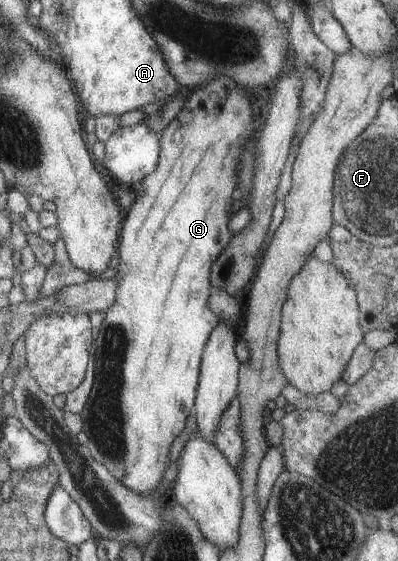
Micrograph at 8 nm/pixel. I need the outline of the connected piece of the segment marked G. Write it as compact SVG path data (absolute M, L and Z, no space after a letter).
M216 78L210 83L200 85L191 96L188 96L182 112L178 114L160 132L160 153L154 172L148 174L133 189L135 193L134 202L124 218L118 244L118 266L116 267L117 290L114 303L108 308L106 316L102 318L100 331L96 340L93 341L95 374L88 401L80 412L83 426L81 432L88 437L88 448L90 455L102 464L112 477L115 477L125 488L134 493L150 495L156 491L162 483L166 468L168 467L168 456L170 444L184 430L186 418L195 409L194 402L197 392L201 355L212 330L219 324L219 319L208 309L208 296L211 285L209 284L209 269L218 258L221 251L230 243L235 236L228 230L228 209L234 201L236 194L236 168L239 166L244 144L248 141L253 131L252 118L250 118L250 104L242 90L228 78Z

